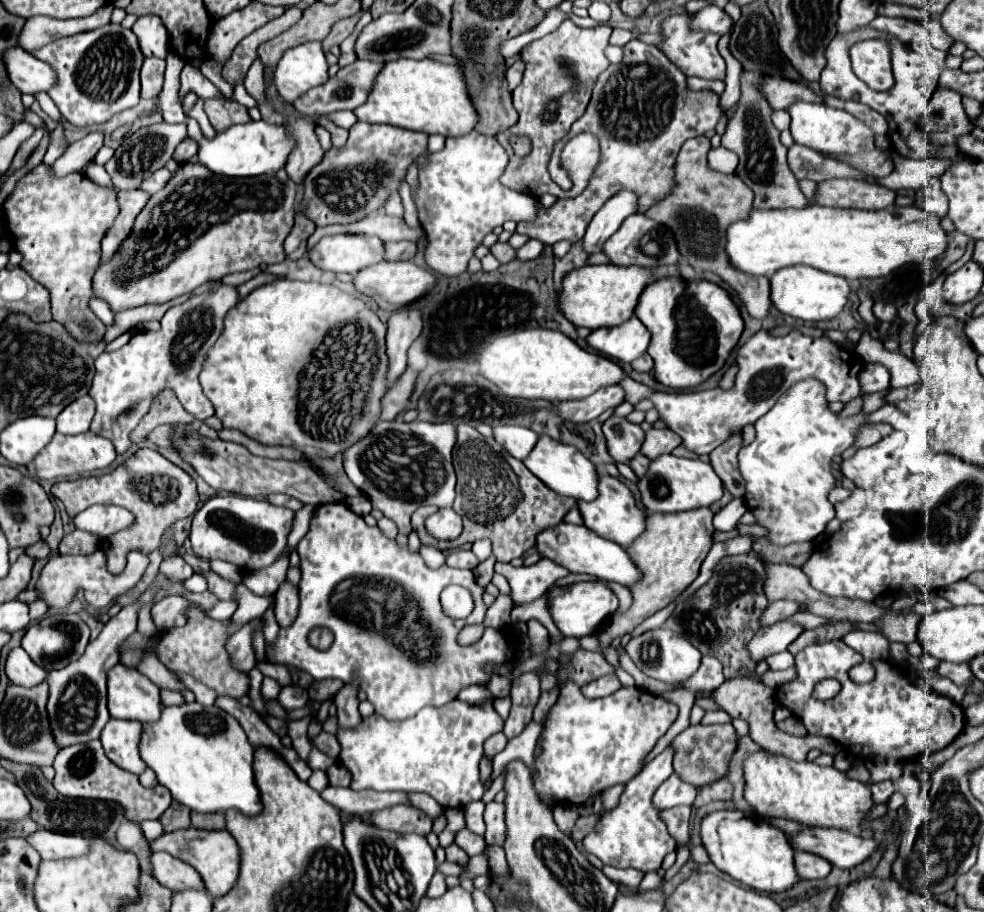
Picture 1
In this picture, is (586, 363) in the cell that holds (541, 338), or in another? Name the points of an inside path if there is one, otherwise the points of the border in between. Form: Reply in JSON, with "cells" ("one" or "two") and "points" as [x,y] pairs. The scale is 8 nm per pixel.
{"cells":"one","points":[[560,359]]}

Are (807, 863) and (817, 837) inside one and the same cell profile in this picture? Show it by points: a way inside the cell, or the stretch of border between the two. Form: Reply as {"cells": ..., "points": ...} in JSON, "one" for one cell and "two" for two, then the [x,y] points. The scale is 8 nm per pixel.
{"cells":"two","points":[[797,851],[805,850],[806,852],[817,854],[818,856],[821,856],[822,858],[828,860],[828,862],[831,862],[833,867]]}

